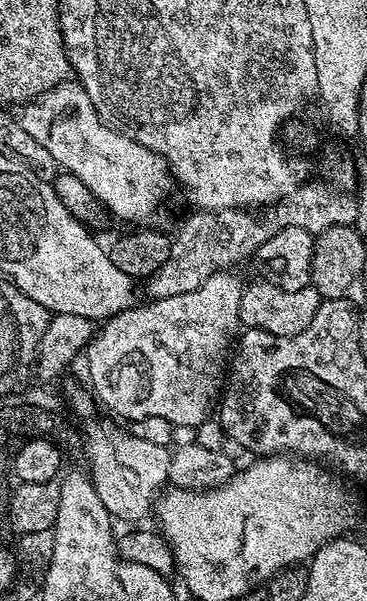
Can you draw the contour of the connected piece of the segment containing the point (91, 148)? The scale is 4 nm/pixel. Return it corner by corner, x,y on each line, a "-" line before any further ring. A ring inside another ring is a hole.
77,80
65,81
25,102
17,110
16,120
47,149
59,170
76,175
95,202
107,205
122,221
154,223
162,204
176,189
174,175
164,158
105,125

